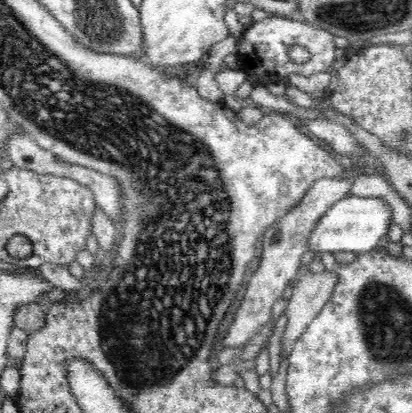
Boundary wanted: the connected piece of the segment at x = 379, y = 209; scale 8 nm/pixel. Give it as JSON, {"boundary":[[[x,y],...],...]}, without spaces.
{"boundary":[[[347,196],[333,204],[332,208],[320,218],[308,240],[308,251],[314,251],[319,255],[338,252],[338,250],[356,252],[358,255],[370,252],[379,248],[378,242],[387,236],[392,222],[392,207],[388,206],[383,198]]]}

